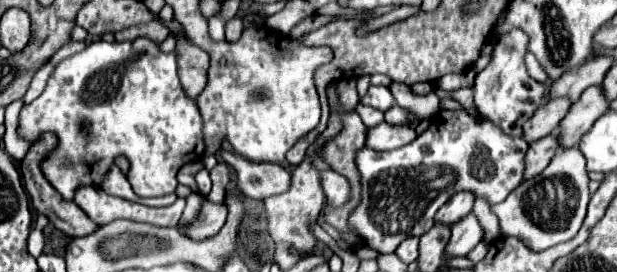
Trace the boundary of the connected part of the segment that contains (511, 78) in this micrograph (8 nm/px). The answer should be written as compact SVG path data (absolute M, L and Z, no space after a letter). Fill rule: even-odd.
M512 28L510 32L502 34L500 40L494 44L490 64L476 76L474 82L474 102L476 110L484 114L490 122L500 126L508 136L520 136L522 124L544 104L546 100L546 86L530 78L526 72L524 56L528 52L528 34L520 28Z

